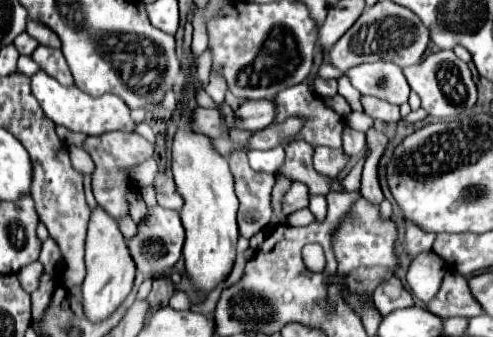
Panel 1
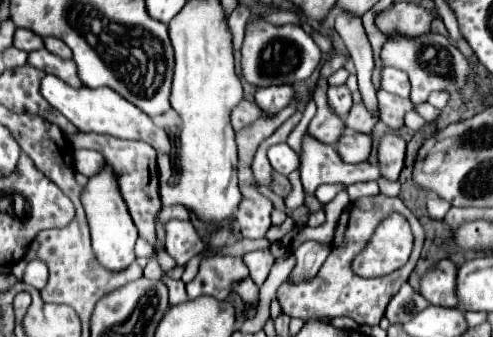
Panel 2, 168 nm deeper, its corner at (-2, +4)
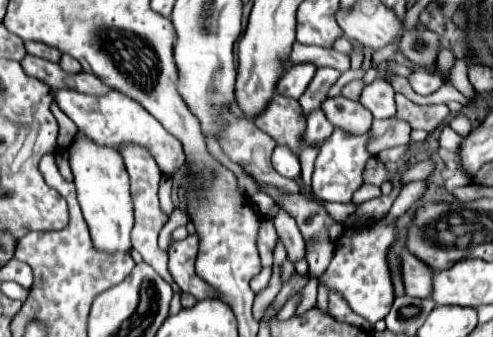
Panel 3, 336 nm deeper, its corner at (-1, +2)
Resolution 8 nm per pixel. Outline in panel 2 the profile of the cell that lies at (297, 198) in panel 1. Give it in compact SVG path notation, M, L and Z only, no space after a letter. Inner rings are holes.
M303 139L301 155L301 183L307 195L313 195L315 189L323 183L359 183L359 181L377 181L379 169L367 161L359 165L347 165L339 159L333 145L323 145L315 139Z

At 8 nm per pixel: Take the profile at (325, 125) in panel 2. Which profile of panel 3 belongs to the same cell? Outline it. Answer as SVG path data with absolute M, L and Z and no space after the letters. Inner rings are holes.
M342 95L328 97L322 103L322 109L334 127L342 127L348 133L356 133L356 135L366 133L374 119L366 107L358 105L358 101L350 101Z

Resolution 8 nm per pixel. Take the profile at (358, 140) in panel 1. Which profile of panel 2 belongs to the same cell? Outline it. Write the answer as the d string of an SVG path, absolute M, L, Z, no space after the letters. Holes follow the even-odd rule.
M363 103L353 105L351 113L345 119L345 127L351 131L359 131L359 133L371 133L373 127L377 125L379 115L371 115Z

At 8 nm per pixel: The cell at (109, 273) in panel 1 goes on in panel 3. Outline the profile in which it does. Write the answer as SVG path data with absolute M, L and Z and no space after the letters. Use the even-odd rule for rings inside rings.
M76 135L68 147L70 167L74 173L74 185L78 191L78 201L84 213L84 219L90 227L94 245L100 251L130 251L130 231L134 225L132 217L132 199L128 173L122 161L122 155L112 147L102 147L90 141L84 135Z

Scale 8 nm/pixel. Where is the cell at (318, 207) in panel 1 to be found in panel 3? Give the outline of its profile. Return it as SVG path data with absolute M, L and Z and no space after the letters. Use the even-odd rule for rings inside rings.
M334 129L330 139L326 139L326 145L320 147L320 153L314 163L314 173L312 173L312 189L318 197L324 201L338 201L338 203L348 203L352 199L352 193L364 183L364 167L372 159L368 153L366 145L370 141L370 133L364 135L352 135L346 133L344 129Z

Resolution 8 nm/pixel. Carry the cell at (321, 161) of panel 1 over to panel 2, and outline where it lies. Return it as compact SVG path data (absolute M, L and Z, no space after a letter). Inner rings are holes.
M363 133L341 135L335 149L337 149L341 161L345 161L345 163L361 163L371 153L371 137L363 135Z

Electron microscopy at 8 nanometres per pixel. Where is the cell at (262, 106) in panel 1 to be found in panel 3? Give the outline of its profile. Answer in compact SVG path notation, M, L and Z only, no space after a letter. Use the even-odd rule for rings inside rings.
M290 65L290 69L286 69L282 79L278 81L276 91L286 97L298 99L306 91L316 69L318 69L316 65Z

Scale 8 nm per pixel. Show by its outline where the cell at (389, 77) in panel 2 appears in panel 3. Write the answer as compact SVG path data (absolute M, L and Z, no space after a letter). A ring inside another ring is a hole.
M412 73L410 75L410 85L416 93L430 95L444 85L444 79L438 77L438 75L430 75L430 73Z

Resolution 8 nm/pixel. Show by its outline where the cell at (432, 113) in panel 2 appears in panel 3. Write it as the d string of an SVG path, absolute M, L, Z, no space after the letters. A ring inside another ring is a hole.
M456 115L456 117L452 117L448 125L450 125L458 135L462 135L462 137L468 137L468 133L470 133L470 129L472 129L470 121L468 121L464 115Z

